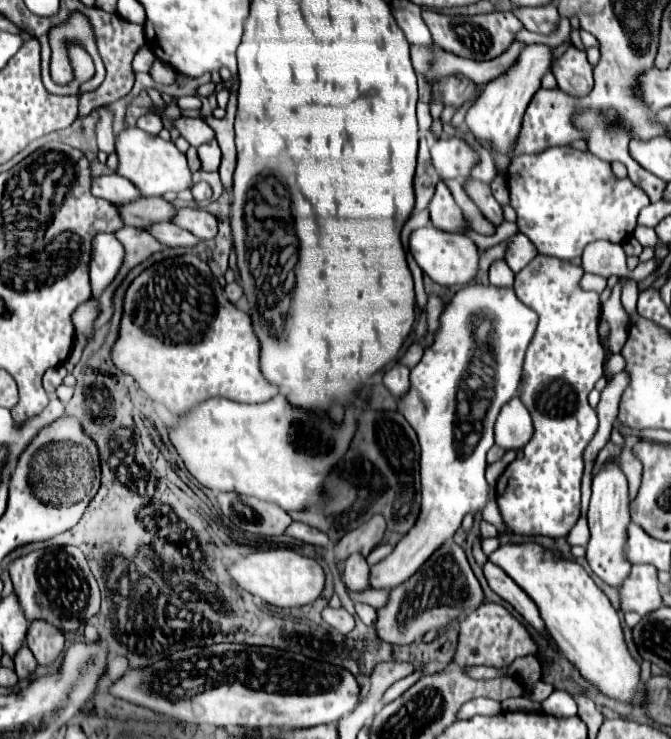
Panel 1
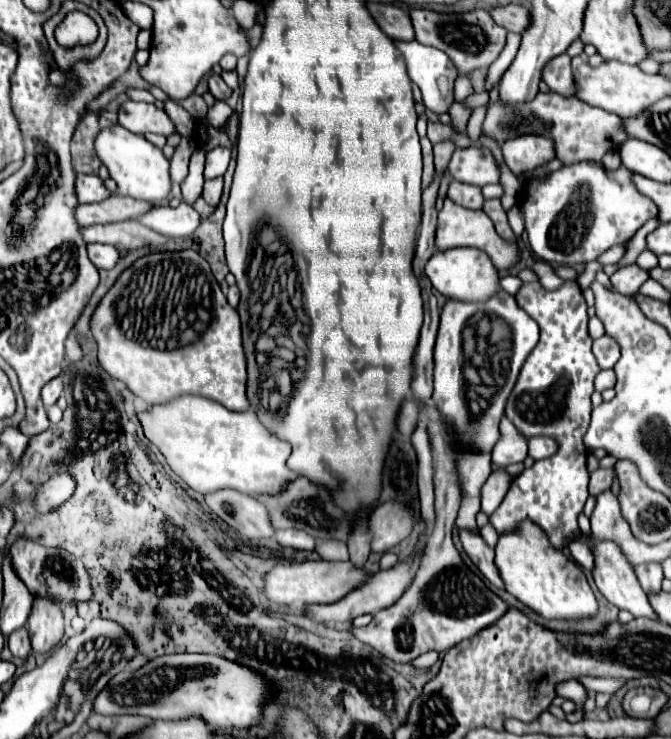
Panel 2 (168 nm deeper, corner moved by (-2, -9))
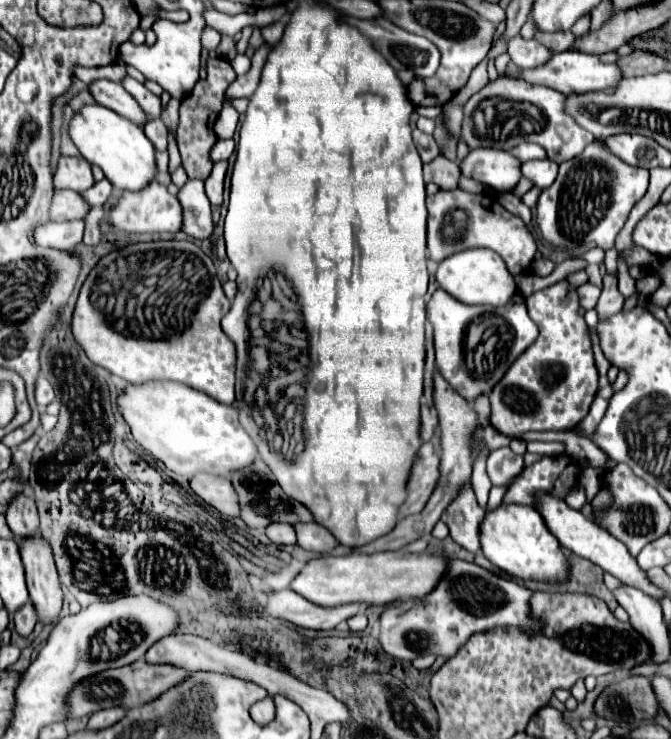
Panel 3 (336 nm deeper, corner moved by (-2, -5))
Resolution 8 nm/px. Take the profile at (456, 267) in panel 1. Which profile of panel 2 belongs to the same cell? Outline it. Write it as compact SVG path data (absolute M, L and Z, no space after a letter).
M456 247L448 251L436 251L424 267L426 277L430 279L432 287L438 289L444 297L448 299L458 299L458 301L484 301L492 291L498 291L498 271L488 259L484 251L470 249L470 247Z

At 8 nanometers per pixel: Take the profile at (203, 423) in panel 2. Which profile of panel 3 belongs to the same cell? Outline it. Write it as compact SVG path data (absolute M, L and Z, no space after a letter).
M148 381L140 385L126 385L126 389L116 399L118 409L124 421L130 425L130 431L138 445L142 445L152 457L162 461L170 471L192 477L194 473L212 473L212 475L230 475L230 471L238 471L240 467L252 463L256 459L256 445L242 429L238 421L238 411L230 405L216 403L212 397L176 381Z

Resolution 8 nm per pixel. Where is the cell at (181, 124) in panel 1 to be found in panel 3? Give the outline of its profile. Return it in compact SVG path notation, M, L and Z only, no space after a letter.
M100 79L100 81L90 83L88 89L96 103L116 111L122 117L128 117L130 121L134 121L138 125L146 121L146 113L140 109L136 99L122 85L108 81L108 79Z

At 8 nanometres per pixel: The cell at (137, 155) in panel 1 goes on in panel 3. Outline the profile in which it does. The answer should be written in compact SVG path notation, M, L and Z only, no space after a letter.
M84 105L68 123L68 135L74 141L80 155L90 163L98 165L106 179L114 185L118 191L140 191L148 179L154 179L156 175L156 161L154 161L154 145L148 141L144 131L132 123L130 119L98 105Z

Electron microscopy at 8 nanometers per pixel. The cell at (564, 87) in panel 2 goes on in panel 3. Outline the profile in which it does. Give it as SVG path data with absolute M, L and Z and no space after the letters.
M520 35L506 41L506 53L510 55L512 63L516 63L522 69L538 67L540 63L546 63L546 59L550 59L552 55L552 51L546 49L536 39L528 41L528 39L522 39Z

